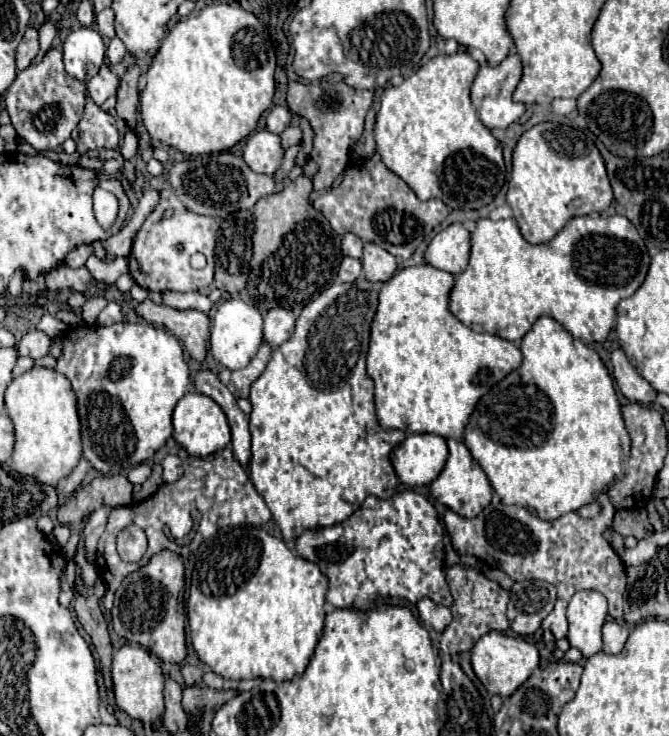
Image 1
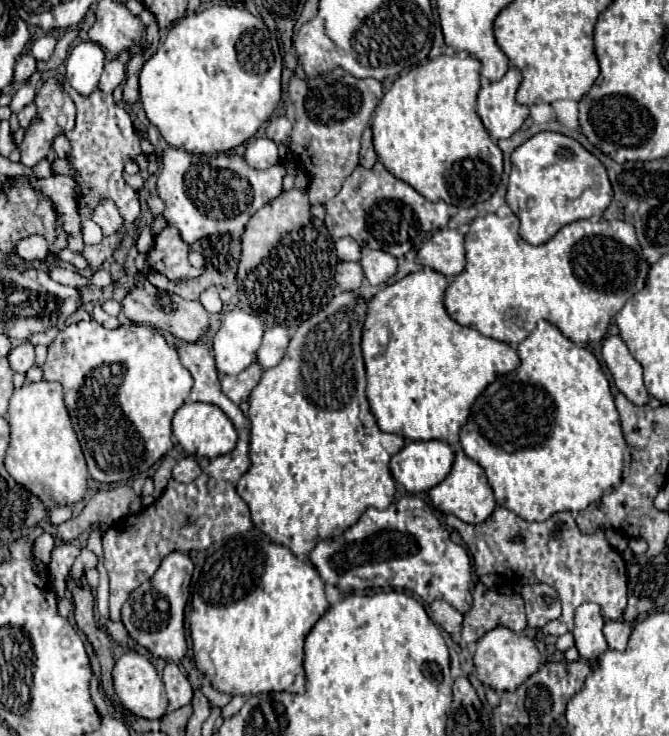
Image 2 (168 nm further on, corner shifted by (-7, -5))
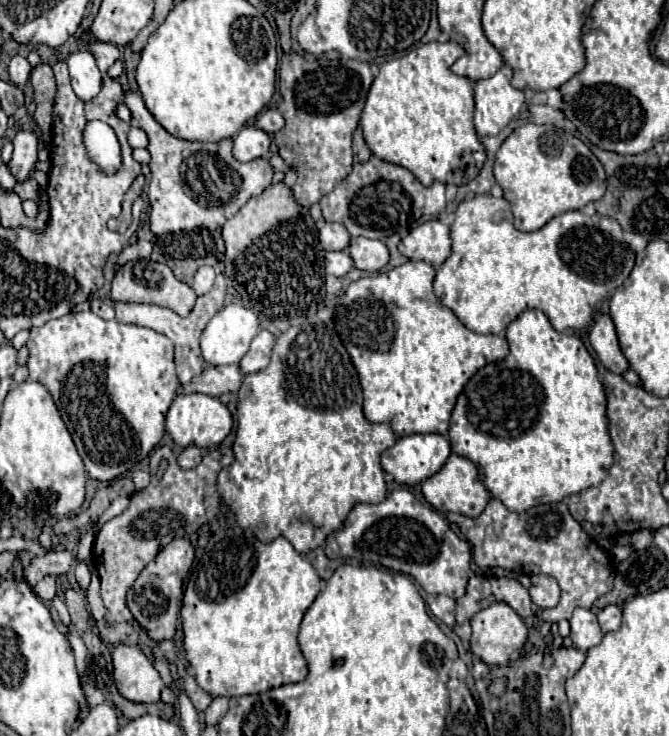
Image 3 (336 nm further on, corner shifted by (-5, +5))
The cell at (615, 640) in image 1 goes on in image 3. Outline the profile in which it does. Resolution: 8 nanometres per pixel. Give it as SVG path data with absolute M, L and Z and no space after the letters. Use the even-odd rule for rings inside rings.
M608 605L602 611L598 611L598 623L602 627L602 633L618 631L622 625L622 609L616 605Z

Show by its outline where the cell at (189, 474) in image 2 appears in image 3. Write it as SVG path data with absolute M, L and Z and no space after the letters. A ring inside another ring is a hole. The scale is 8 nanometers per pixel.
M190 445L190 447L182 449L182 451L180 451L180 455L178 455L178 465L180 465L182 469L192 469L192 467L196 467L200 461L202 461L200 449L198 449L198 447L194 447L194 445Z

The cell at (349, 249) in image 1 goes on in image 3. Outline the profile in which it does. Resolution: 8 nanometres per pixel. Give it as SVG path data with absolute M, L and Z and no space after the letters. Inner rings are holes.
M324 223L320 229L320 245L326 251L344 251L350 245L350 233L338 223Z

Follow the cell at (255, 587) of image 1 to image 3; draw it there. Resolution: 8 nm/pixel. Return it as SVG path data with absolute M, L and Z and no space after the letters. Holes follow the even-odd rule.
M226 519L226 521L220 521L218 527L214 529L214 535L212 535L212 541L204 547L204 549L198 549L198 557L192 565L192 571L188 575L188 581L186 581L186 589L184 589L184 601L182 601L182 611L180 611L180 617L182 617L182 629L183 629L183 645L186 649L186 659L190 661L194 673L196 673L196 681L198 685L208 691L212 697L220 697L220 695L226 695L226 697L240 697L240 695L248 695L248 693L262 693L262 691L268 691L272 687L278 687L278 685L286 685L286 683L300 683L306 679L308 675L308 665L306 665L306 659L302 657L302 651L298 647L298 629L300 629L300 621L304 617L304 613L308 611L308 607L314 603L314 599L318 597L320 593L320 577L316 573L316 569L310 565L308 559L304 559L300 553L294 551L294 547L290 545L290 541L286 541L284 537L278 537L274 539L272 543L262 543L258 541L250 531L238 527L232 519Z

